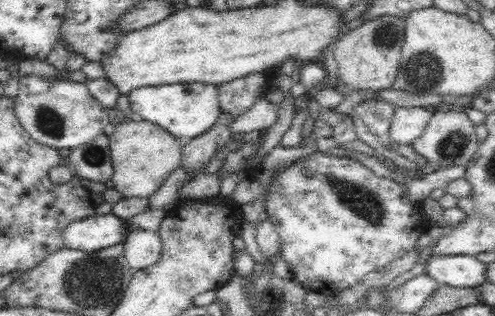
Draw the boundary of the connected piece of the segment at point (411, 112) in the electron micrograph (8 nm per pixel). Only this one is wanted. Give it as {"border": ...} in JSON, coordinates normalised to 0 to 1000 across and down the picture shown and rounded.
{"border":[[[859,339],[802,342],[784,411],[784,440],[802,456],[832,456],[871,380],[875,345]]]}

